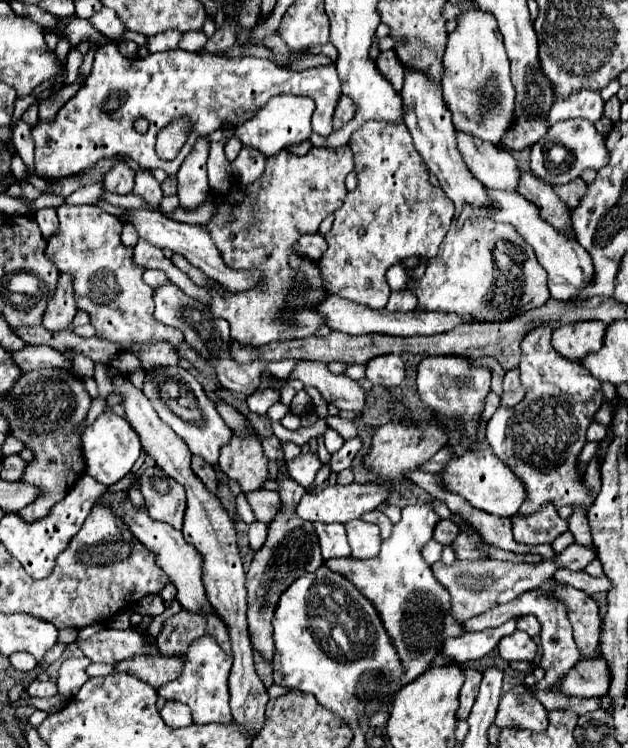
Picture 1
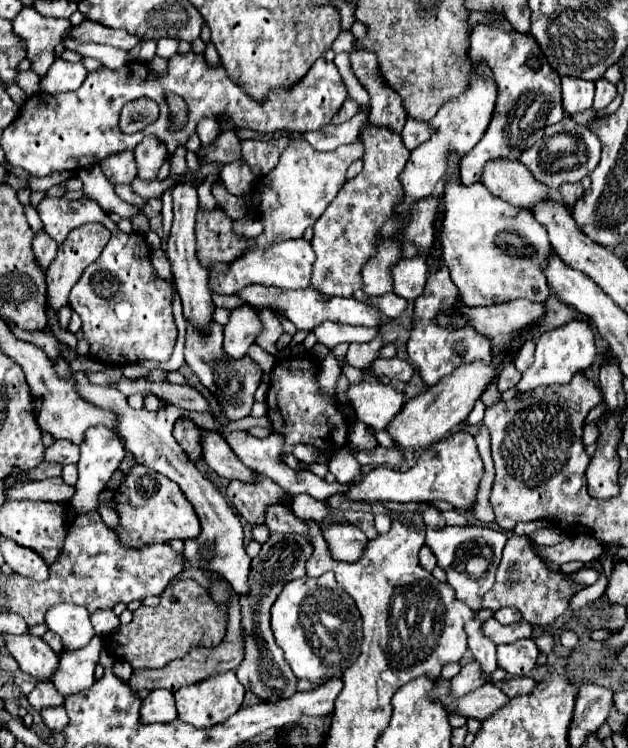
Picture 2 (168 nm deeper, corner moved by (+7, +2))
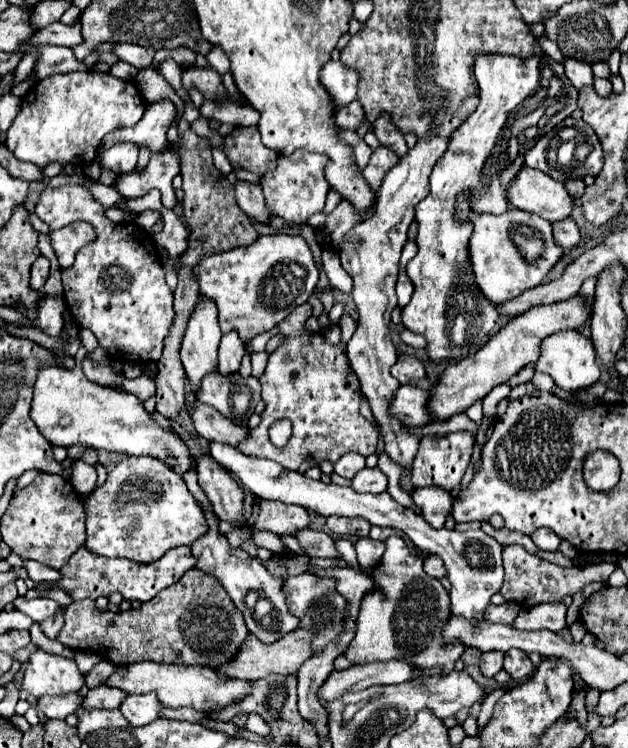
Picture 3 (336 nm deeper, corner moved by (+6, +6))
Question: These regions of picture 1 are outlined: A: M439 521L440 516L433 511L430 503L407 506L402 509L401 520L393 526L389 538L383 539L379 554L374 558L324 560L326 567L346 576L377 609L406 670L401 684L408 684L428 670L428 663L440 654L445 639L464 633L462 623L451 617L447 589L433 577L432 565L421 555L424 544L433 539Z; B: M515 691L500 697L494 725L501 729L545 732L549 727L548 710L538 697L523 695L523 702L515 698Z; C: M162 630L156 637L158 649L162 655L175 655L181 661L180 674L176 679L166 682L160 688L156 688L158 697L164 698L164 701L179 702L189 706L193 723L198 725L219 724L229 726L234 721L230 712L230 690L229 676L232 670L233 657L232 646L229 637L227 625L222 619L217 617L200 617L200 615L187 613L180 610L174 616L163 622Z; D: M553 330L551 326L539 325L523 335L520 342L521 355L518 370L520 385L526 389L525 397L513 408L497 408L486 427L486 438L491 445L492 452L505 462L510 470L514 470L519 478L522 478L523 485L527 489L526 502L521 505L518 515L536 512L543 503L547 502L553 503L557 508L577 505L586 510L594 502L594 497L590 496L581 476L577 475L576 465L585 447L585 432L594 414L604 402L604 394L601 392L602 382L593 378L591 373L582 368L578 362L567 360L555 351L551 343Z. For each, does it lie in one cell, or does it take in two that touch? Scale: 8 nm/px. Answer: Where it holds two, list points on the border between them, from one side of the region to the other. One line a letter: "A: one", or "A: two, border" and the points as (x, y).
A: one
B: one
C: two, border (174, 654), (177, 651), (182, 652), (185, 650), (196, 637), (209, 634), (231, 655)
D: one

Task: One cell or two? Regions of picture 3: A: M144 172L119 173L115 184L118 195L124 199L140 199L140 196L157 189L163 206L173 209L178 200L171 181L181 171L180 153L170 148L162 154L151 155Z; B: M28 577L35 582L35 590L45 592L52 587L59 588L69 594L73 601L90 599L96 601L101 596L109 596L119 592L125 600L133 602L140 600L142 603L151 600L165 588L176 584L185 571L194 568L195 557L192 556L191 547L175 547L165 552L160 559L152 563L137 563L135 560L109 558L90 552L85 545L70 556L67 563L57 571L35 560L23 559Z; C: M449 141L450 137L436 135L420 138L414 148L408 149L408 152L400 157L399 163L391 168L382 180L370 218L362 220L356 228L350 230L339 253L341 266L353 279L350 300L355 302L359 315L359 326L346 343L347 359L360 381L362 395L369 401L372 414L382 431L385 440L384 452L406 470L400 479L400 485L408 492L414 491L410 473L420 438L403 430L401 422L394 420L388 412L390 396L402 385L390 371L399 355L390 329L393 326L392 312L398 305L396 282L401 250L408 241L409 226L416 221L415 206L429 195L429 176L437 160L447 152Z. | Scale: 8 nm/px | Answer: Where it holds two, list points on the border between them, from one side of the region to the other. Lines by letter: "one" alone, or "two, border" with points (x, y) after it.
A: one
B: two, border (57, 571), (60, 573), (60, 576), (52, 582), (40, 580), (35, 583)
C: one

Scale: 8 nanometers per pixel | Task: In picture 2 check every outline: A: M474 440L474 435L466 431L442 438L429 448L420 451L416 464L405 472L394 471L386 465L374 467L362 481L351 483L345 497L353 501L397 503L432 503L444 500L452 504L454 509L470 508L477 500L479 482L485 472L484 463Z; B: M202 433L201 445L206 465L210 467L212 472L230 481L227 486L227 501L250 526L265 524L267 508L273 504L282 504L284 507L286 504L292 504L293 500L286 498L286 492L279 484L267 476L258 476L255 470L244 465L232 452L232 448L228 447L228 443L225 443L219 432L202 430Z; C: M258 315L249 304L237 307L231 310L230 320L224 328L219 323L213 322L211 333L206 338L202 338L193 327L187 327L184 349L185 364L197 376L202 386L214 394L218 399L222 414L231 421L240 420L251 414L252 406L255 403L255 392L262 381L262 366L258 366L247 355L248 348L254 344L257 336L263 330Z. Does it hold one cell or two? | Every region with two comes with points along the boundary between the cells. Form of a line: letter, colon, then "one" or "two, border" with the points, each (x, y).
A: one
B: two, border (259, 476), (253, 482), (241, 482), (237, 479), (230, 481)
C: two, border (223, 328), (223, 351), (233, 359), (237, 359), (244, 354), (246, 355)

